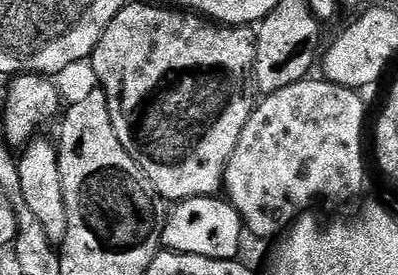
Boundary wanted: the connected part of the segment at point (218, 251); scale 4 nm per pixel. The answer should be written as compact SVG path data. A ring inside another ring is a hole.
M205 195L183 199L169 208L162 230L162 247L186 256L238 259L242 251L242 235L244 220L230 200L218 195Z

